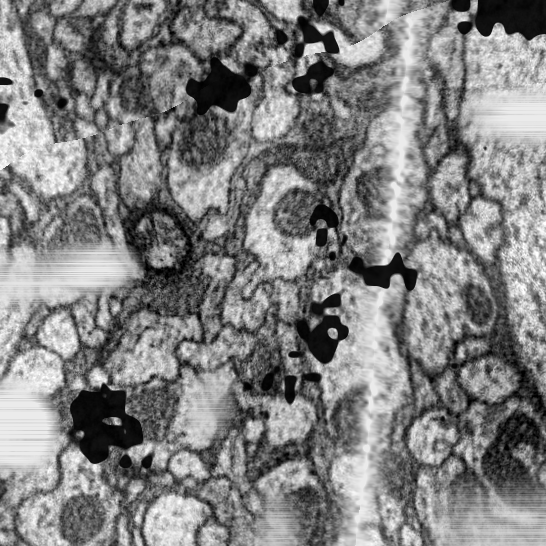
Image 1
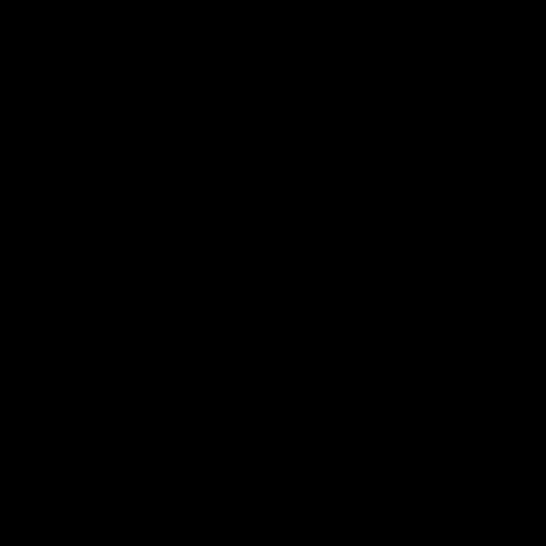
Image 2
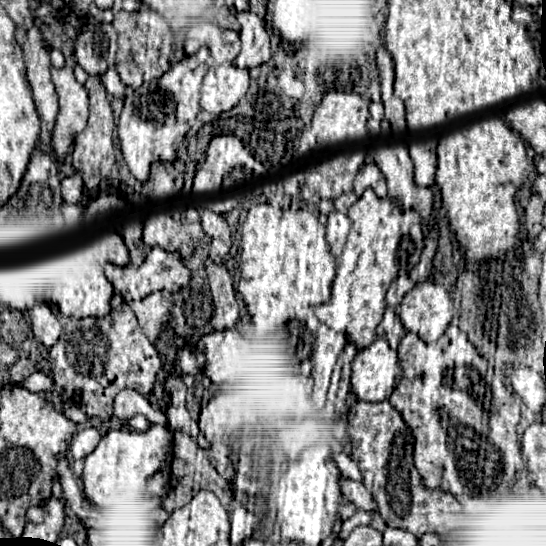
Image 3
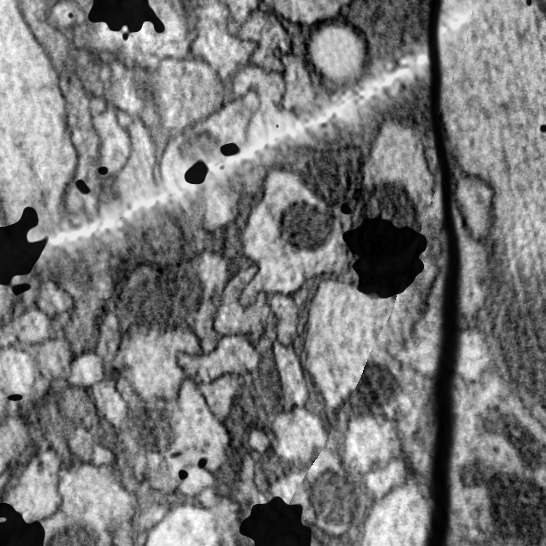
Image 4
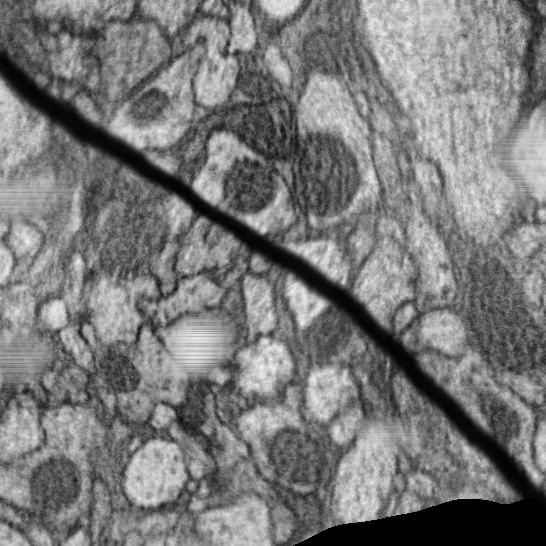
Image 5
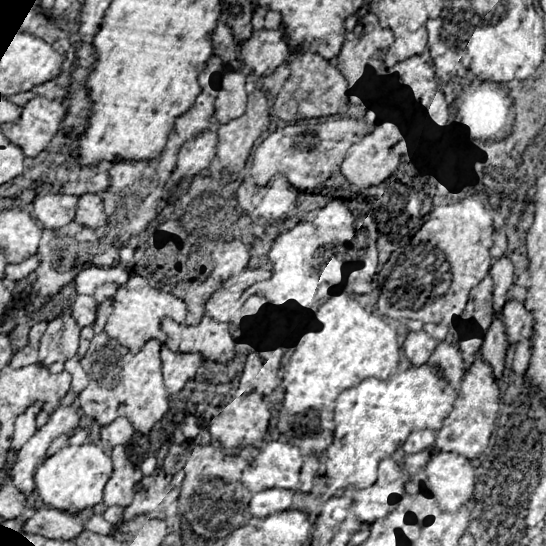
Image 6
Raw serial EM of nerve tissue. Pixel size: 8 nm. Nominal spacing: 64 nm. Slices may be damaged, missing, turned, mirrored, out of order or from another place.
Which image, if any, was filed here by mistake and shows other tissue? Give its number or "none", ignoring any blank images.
none

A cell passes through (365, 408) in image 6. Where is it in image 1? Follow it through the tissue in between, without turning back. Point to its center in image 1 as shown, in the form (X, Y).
(453, 293)

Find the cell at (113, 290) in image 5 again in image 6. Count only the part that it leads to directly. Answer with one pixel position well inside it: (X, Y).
(136, 318)

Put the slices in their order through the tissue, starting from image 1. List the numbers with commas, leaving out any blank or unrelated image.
1, 3, 4, 5, 6

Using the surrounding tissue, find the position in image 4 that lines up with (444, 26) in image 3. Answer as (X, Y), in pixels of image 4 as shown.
(481, 36)

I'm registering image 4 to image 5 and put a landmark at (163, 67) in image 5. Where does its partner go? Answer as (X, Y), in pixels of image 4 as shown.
(215, 110)

